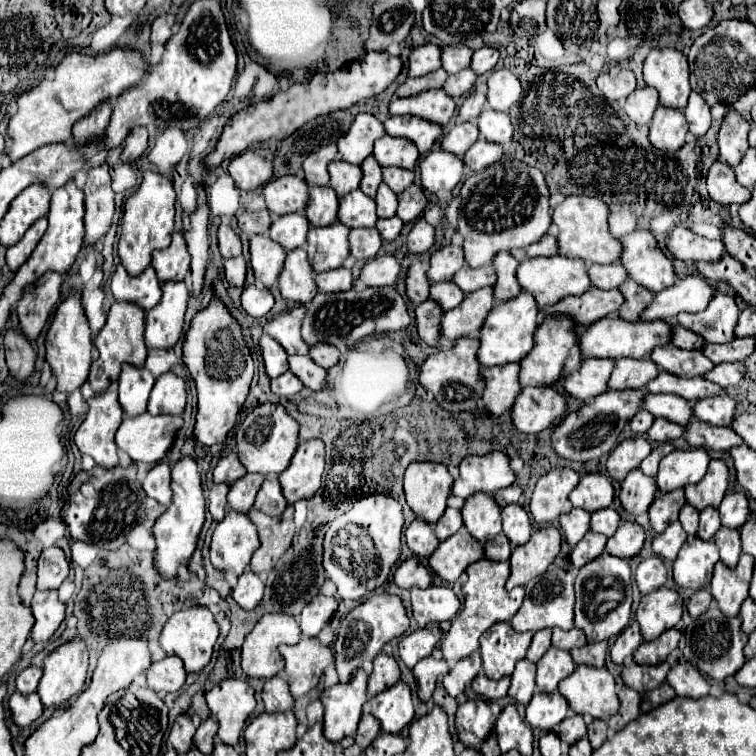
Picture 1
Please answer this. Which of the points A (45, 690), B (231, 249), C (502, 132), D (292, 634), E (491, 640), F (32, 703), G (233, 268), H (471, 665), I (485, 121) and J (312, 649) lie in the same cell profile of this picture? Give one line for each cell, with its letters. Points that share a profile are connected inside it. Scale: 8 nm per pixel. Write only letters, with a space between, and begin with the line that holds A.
A
B
C I
D
E
F
G
H
J

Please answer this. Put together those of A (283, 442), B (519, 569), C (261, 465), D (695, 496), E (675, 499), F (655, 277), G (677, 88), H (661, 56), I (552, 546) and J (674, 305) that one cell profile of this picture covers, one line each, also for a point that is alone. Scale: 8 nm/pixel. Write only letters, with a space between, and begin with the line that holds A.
A C
B I
D
E
F
G H
J

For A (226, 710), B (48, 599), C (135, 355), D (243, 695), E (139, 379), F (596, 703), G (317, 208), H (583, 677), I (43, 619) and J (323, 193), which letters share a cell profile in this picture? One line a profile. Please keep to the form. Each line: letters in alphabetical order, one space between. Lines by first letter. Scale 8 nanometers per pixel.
A D
B I
C
E
F H
G J

